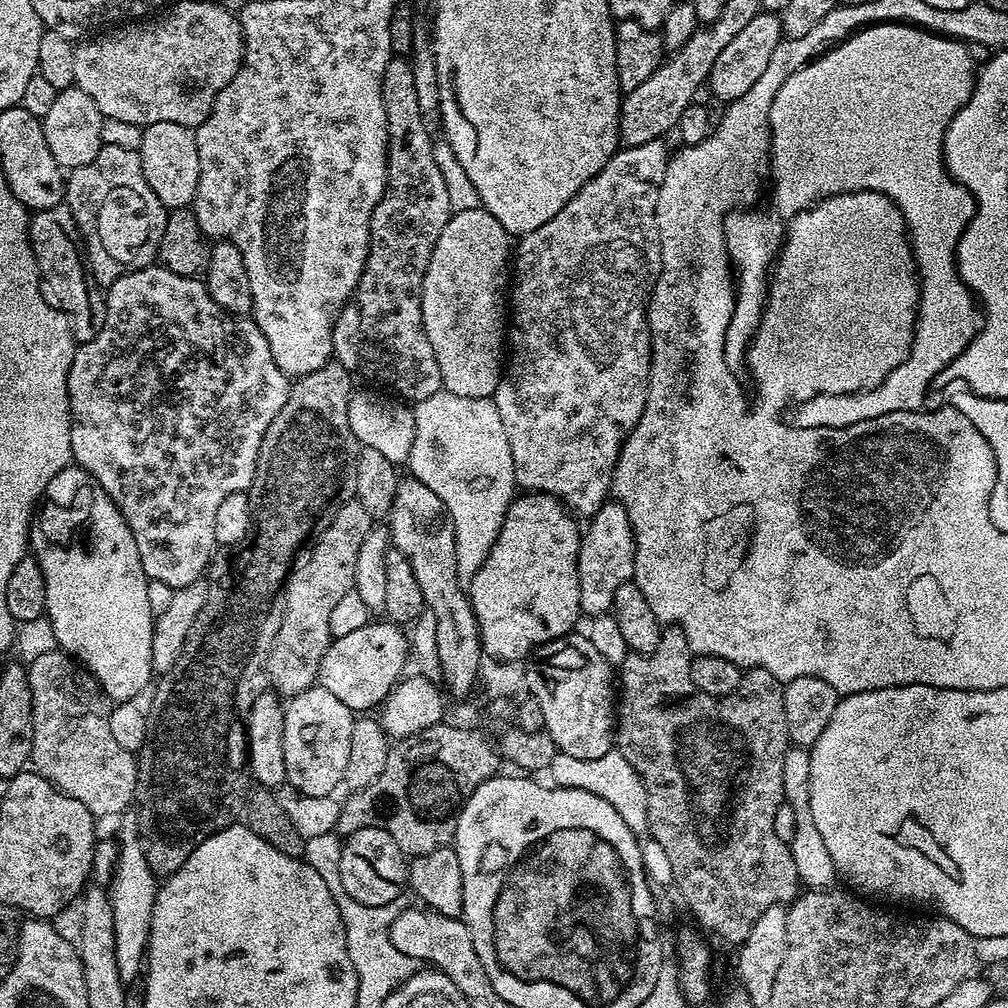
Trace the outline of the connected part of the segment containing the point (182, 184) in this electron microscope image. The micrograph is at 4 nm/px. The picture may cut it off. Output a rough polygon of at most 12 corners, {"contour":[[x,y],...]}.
{"contour":[[178,122],[143,129],[142,174],[165,208],[198,190],[195,131]]}

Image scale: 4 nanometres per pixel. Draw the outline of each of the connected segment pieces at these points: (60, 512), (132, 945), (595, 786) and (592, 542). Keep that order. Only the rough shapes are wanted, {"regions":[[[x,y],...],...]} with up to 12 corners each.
{"regions":[[[86,469],[28,543],[57,645],[109,701],[153,675],[138,542]],[[135,835],[119,837],[110,899],[120,976],[141,975],[158,891]],[[618,750],[602,758],[557,751],[557,788],[586,790],[614,806],[638,838],[648,795]],[[605,502],[578,550],[580,611],[611,613],[633,579],[636,539],[626,510]]]}

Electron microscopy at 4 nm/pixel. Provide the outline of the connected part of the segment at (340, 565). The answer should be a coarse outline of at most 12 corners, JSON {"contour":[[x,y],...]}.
{"contour":[[335,509],[282,589],[264,670],[284,698],[317,683],[330,614],[374,526]]}

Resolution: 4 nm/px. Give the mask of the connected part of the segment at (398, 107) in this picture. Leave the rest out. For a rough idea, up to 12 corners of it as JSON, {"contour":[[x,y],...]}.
{"contour":[[414,71],[382,74],[386,186],[332,331],[404,402],[441,391],[420,295],[452,217]]}

